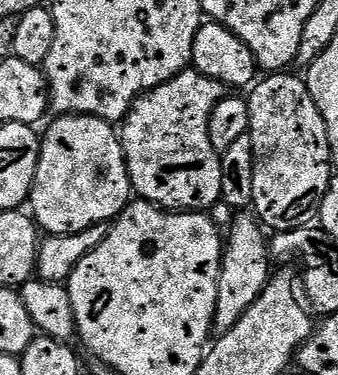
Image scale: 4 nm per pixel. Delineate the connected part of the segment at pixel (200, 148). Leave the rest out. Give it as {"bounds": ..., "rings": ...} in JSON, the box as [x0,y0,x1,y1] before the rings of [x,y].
{"bounds":[119,67,226,211],"rings":[[[189,67],[178,75],[174,75],[174,79],[170,79],[166,83],[154,87],[148,93],[142,93],[136,98],[135,103],[130,107],[127,117],[125,117],[122,122],[122,128],[119,130],[119,134],[120,146],[124,149],[124,158],[128,164],[128,178],[132,180],[132,188],[137,198],[149,201],[151,205],[169,211],[208,211],[211,210],[211,205],[219,206],[221,204],[220,188],[222,187],[222,167],[220,166],[220,154],[214,151],[214,147],[210,143],[208,120],[214,111],[214,107],[225,95],[226,86],[220,81],[210,79],[205,73],[199,73],[194,67]]]}

